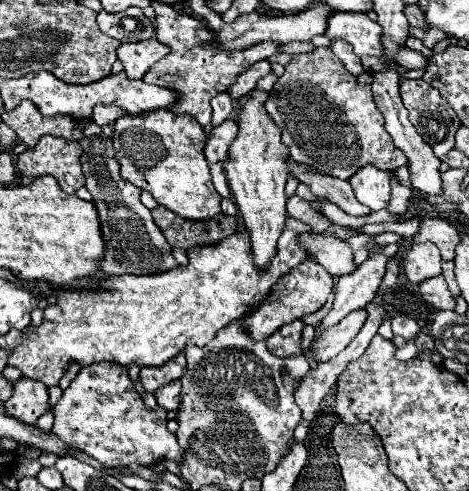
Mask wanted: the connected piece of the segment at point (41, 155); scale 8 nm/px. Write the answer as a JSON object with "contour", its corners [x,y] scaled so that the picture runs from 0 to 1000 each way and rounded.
{"contour":[[[109,275],[83,283],[70,303],[36,320],[41,373],[62,377],[79,360],[113,356],[139,393],[181,381],[173,348],[173,299],[164,287],[134,287]]]}

